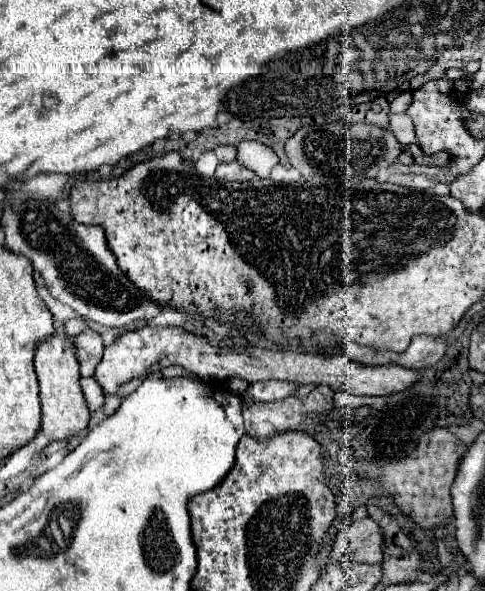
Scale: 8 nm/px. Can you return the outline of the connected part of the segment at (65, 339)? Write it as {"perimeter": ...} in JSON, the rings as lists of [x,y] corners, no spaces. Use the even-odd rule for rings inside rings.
{"perimeter":[[[64,324],[56,326],[54,334],[36,344],[34,354],[36,376],[40,382],[40,402],[42,402],[42,432],[48,440],[62,440],[76,436],[88,426],[88,406],[80,388],[78,358],[72,338],[66,334]]]}

